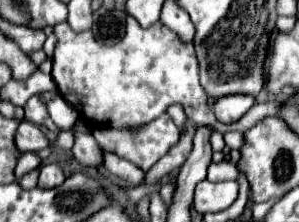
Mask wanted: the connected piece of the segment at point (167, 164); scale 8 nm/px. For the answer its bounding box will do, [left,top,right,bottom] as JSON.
[145,121,197,185]

